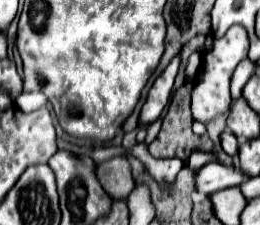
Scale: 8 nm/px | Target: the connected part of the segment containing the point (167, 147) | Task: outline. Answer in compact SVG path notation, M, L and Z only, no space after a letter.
M193 83L179 87L173 97L171 105L167 107L167 115L163 119L161 131L157 139L149 145L149 153L157 159L179 157L185 161L193 151L211 151L213 143L205 135L195 135L191 131L191 89Z

